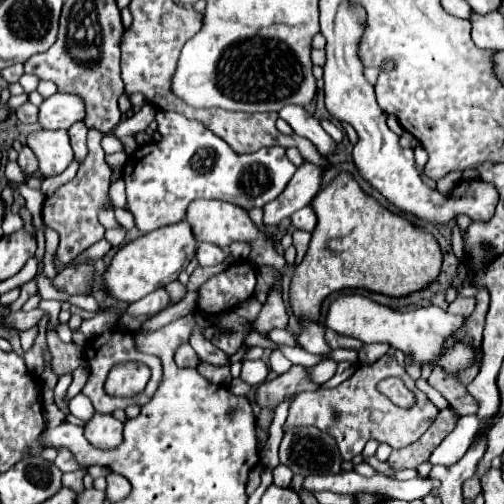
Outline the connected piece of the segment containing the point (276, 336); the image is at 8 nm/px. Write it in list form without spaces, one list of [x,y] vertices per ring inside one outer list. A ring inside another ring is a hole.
[[[273,329],[267,332],[266,335],[276,343],[298,347],[293,335],[287,329]]]

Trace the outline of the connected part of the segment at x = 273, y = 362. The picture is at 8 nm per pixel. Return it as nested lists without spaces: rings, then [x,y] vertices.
[[[279,350],[272,351],[270,355],[270,368],[278,376],[287,372],[291,366],[292,363]]]

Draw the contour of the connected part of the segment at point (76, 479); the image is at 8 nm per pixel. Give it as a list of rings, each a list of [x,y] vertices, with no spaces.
[[[83,469],[65,473],[65,475],[63,475],[63,485],[65,485],[65,487],[73,487],[73,489],[77,489],[77,491],[83,491],[83,477],[85,477],[85,471],[83,471]]]

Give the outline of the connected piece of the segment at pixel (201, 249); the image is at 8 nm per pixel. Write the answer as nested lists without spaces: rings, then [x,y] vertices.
[[[199,243],[197,253],[195,253],[199,265],[217,265],[225,259],[225,251],[219,249],[217,245],[209,245],[209,243]]]

